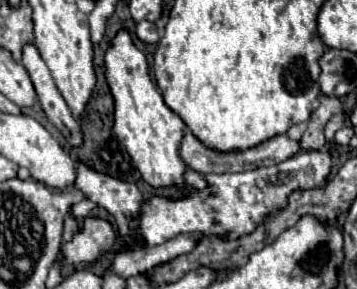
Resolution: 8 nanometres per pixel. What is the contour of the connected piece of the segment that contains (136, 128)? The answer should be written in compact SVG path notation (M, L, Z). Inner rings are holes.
M118 30L110 40L110 48L104 54L106 82L114 98L114 134L124 144L132 162L140 170L142 178L154 186L184 186L182 174L186 164L180 160L180 140L184 122L166 106L160 90L150 80L146 56L134 46L128 30Z

